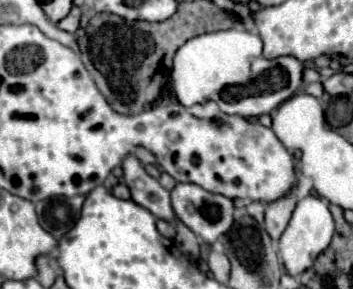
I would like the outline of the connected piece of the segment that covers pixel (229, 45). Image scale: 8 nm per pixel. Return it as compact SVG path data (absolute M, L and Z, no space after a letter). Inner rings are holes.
M228 29L198 35L176 51L172 87L178 103L184 107L214 101L224 113L248 119L270 113L282 101L290 99L304 83L302 73L304 65L296 57L286 55L280 59L264 59L262 41L256 33L244 29Z

